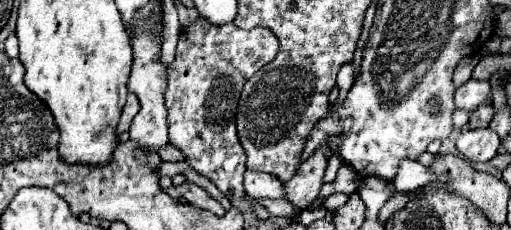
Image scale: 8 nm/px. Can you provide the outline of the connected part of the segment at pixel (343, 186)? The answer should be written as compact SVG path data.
M342 164L342 166L340 166L340 170L338 170L336 180L334 180L332 184L326 184L326 186L320 190L318 200L320 200L320 202L324 202L324 200L326 200L330 194L334 194L334 192L352 194L352 192L356 192L358 182L360 182L360 178L354 174L354 170L352 170L352 168L348 168L348 164Z

